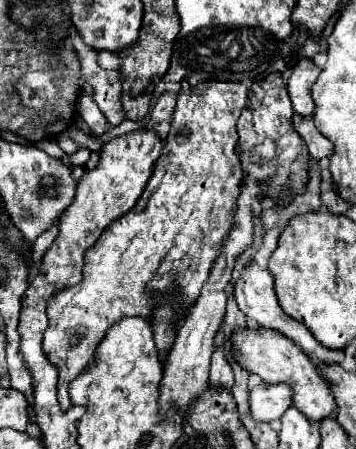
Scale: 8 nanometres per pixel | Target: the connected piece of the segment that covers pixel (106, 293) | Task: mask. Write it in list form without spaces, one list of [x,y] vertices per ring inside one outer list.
[[[181,80],[181,90],[177,94],[177,106],[171,120],[171,132],[165,140],[163,152],[155,164],[155,170],[133,206],[125,216],[117,218],[95,242],[91,250],[87,250],[83,280],[77,286],[65,288],[55,294],[55,298],[47,306],[49,326],[43,338],[43,350],[47,358],[59,368],[59,402],[67,410],[69,394],[67,386],[75,380],[85,366],[93,360],[95,346],[105,336],[105,330],[121,320],[123,316],[145,316],[151,318],[149,292],[167,290],[173,284],[181,286],[181,298],[173,302],[191,306],[203,284],[209,278],[209,270],[217,250],[221,250],[221,238],[225,238],[225,230],[229,230],[229,214],[233,214],[233,200],[237,198],[239,182],[243,178],[241,160],[237,154],[237,118],[247,104],[247,86],[237,82],[219,82],[207,80],[197,86],[189,86],[187,80]]]

